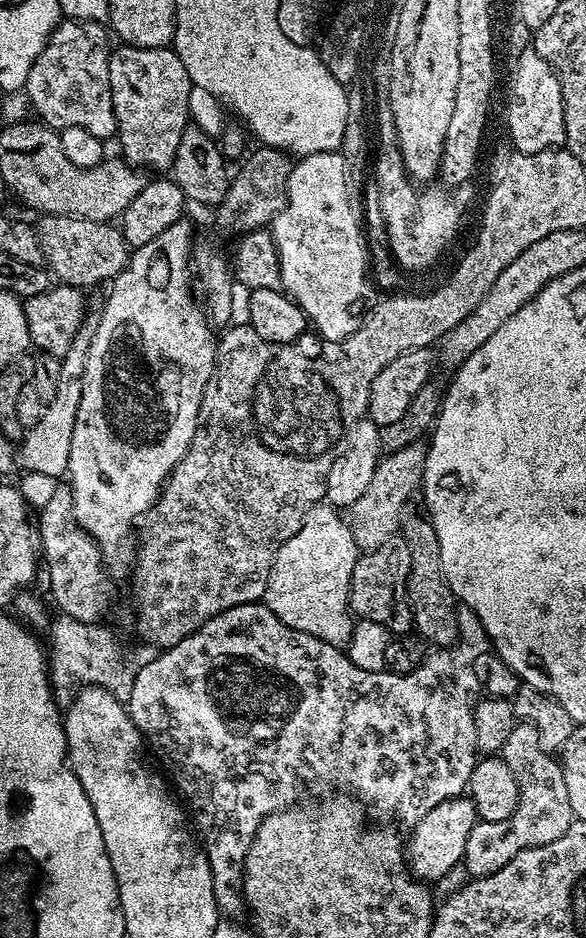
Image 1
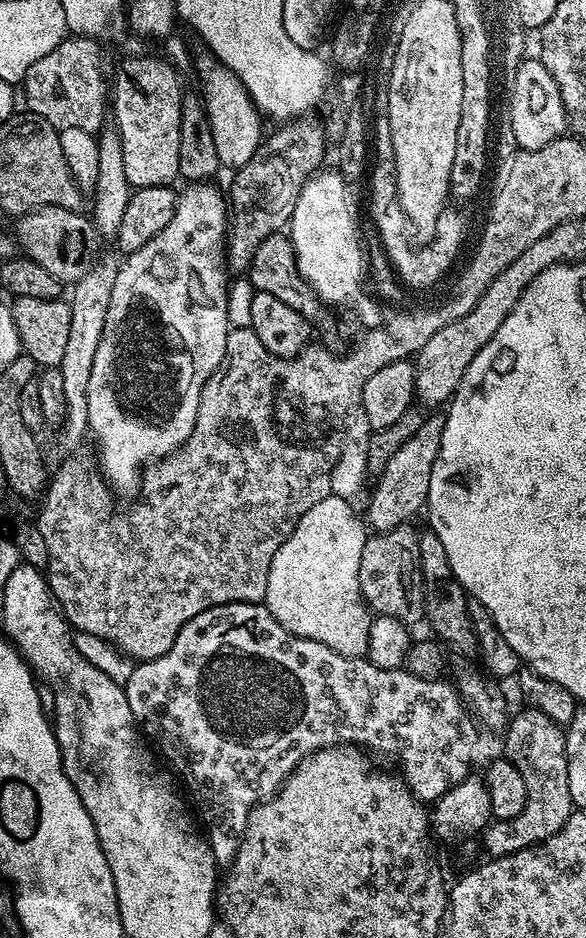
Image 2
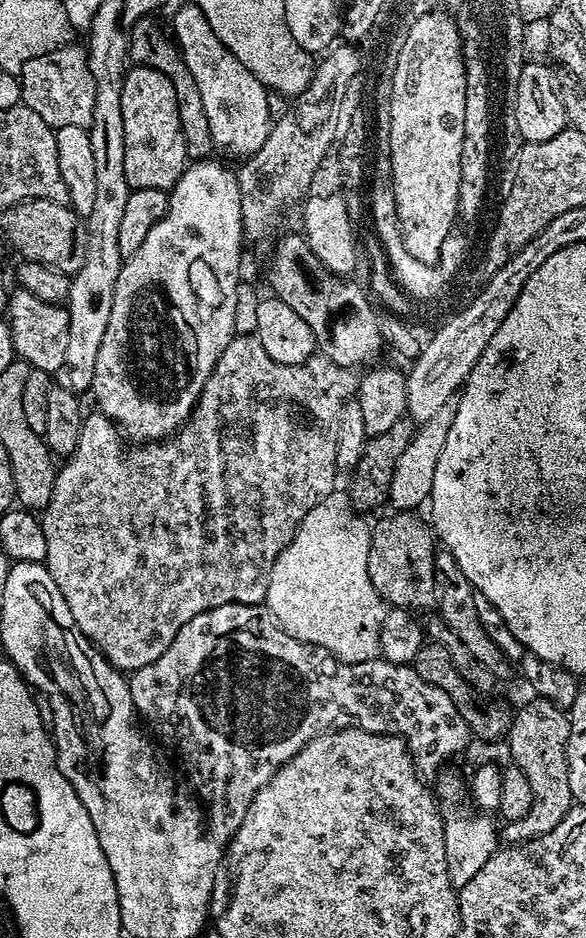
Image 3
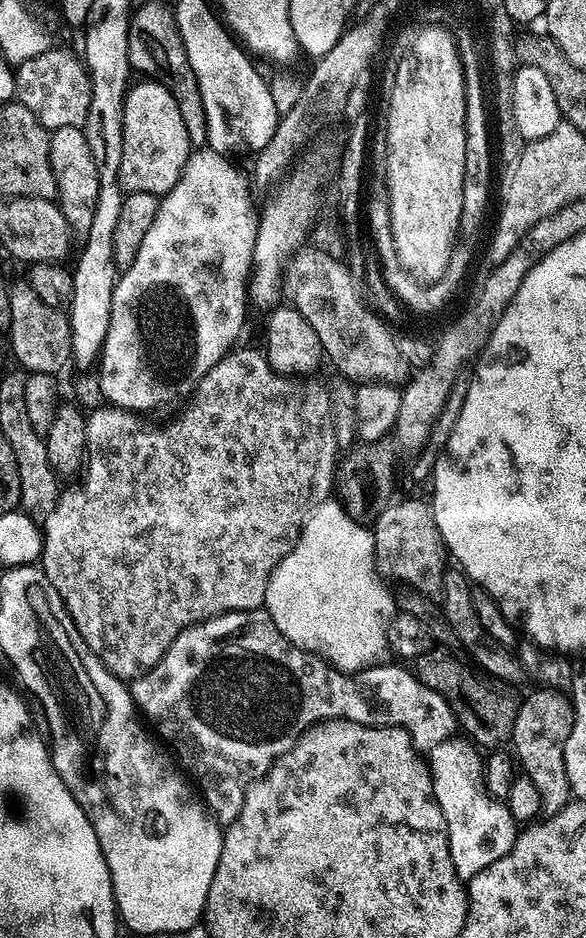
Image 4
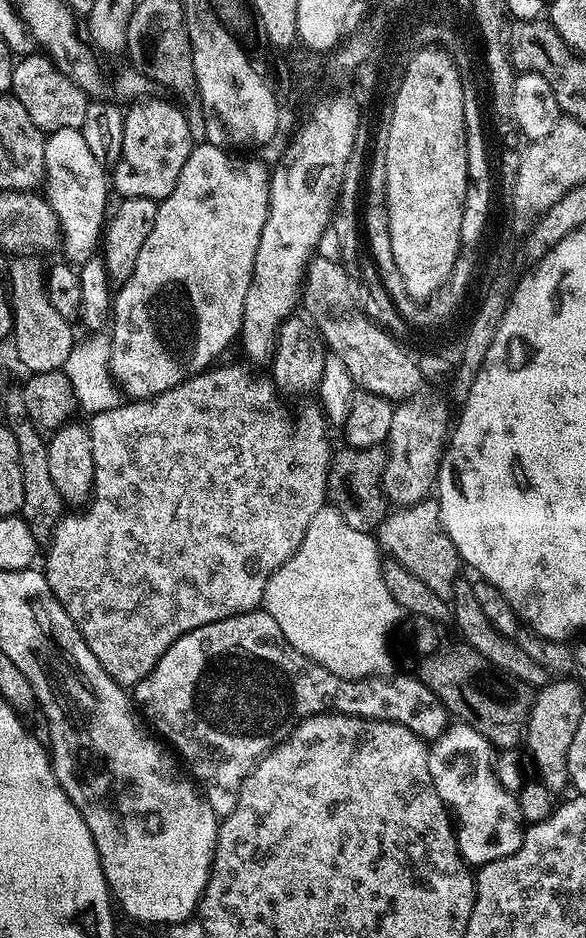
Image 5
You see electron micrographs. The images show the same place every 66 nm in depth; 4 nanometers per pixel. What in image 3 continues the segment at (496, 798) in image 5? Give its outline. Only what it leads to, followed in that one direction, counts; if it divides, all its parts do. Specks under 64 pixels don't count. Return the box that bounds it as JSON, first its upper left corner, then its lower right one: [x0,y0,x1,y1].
[434,770,502,882]

